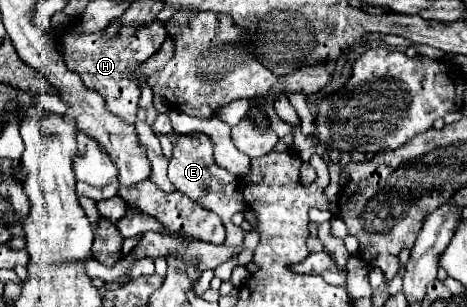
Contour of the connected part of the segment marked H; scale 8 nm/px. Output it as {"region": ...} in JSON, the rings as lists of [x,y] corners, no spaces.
{"region":[[[154,21],[148,27],[122,27],[118,39],[112,45],[104,45],[96,35],[80,35],[80,37],[70,35],[68,37],[68,33],[70,29],[62,31],[62,35],[58,36],[66,67],[78,73],[88,89],[94,89],[104,97],[106,109],[110,109],[110,113],[134,125],[142,81],[130,81],[128,73],[134,71],[138,65],[142,65],[142,61],[148,61],[162,47],[162,43],[166,41],[164,25],[160,21]]]}

